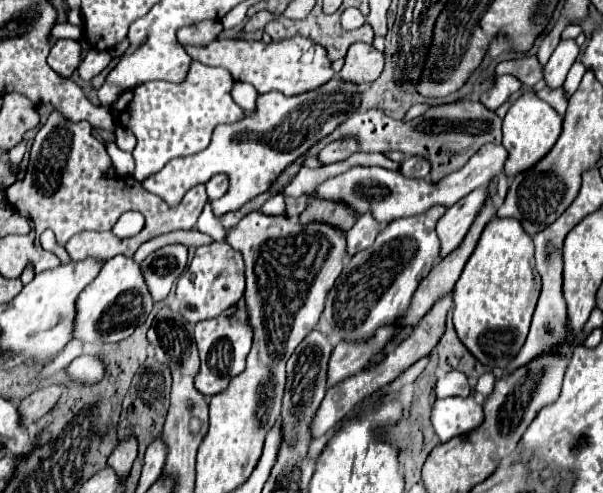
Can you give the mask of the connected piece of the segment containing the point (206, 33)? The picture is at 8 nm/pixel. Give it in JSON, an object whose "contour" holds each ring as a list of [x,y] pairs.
{"contour":[[[197,23],[195,27],[183,27],[177,31],[177,39],[183,45],[191,45],[191,47],[205,47],[209,45],[213,39],[219,37],[221,33],[221,23]]]}

